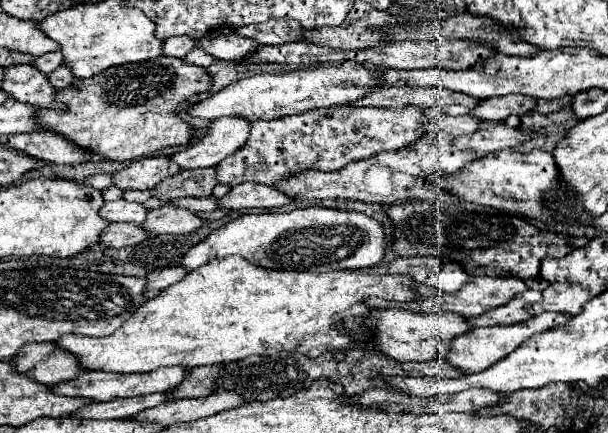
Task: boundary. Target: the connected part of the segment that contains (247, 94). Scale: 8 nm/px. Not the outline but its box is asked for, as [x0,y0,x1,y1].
[186,61,374,121]

